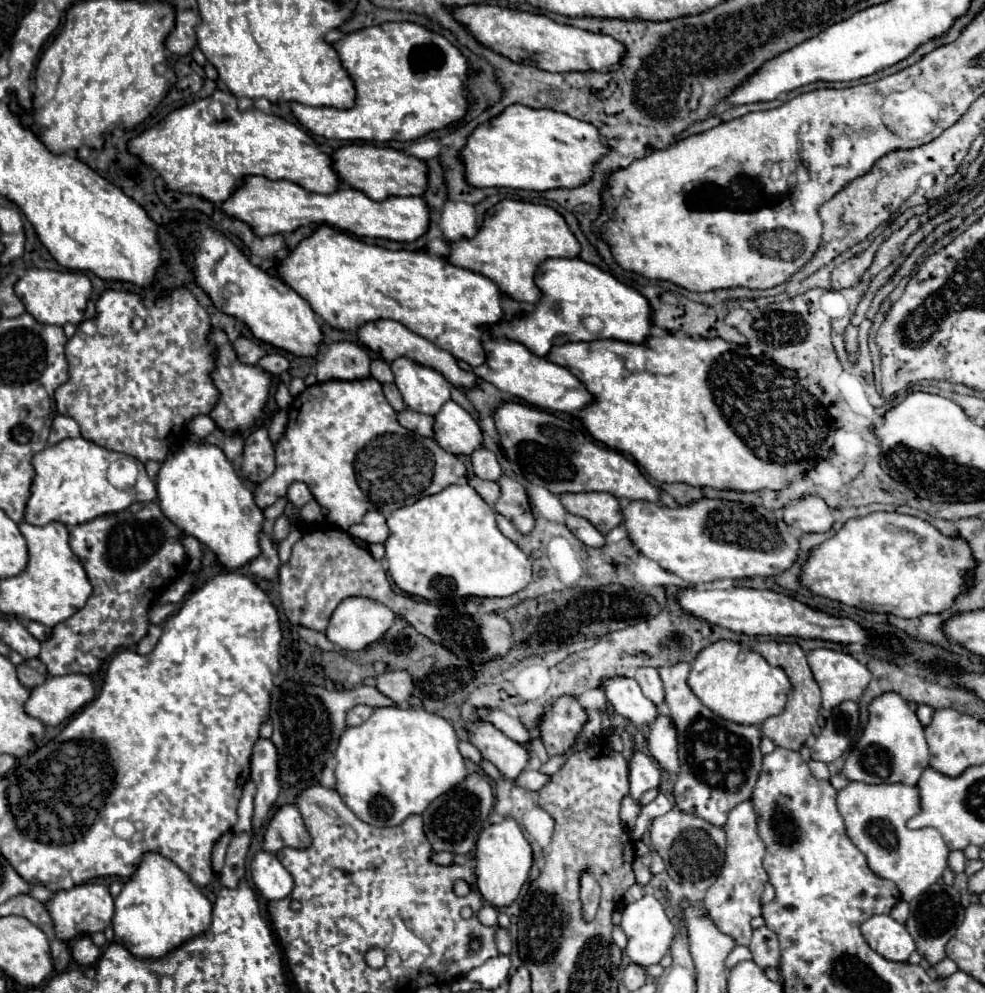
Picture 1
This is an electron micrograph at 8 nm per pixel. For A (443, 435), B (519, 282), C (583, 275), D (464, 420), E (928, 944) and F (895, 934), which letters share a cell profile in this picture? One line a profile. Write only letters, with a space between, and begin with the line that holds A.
A D
B
C
E
F

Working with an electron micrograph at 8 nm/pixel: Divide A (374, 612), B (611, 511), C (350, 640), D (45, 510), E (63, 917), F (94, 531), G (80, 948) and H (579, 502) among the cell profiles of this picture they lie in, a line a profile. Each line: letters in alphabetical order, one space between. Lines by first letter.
A C
B H
D
E
F
G

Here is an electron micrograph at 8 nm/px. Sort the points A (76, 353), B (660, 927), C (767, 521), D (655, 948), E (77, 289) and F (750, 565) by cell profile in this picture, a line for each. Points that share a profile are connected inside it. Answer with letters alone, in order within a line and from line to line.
A
B D
C F
E

